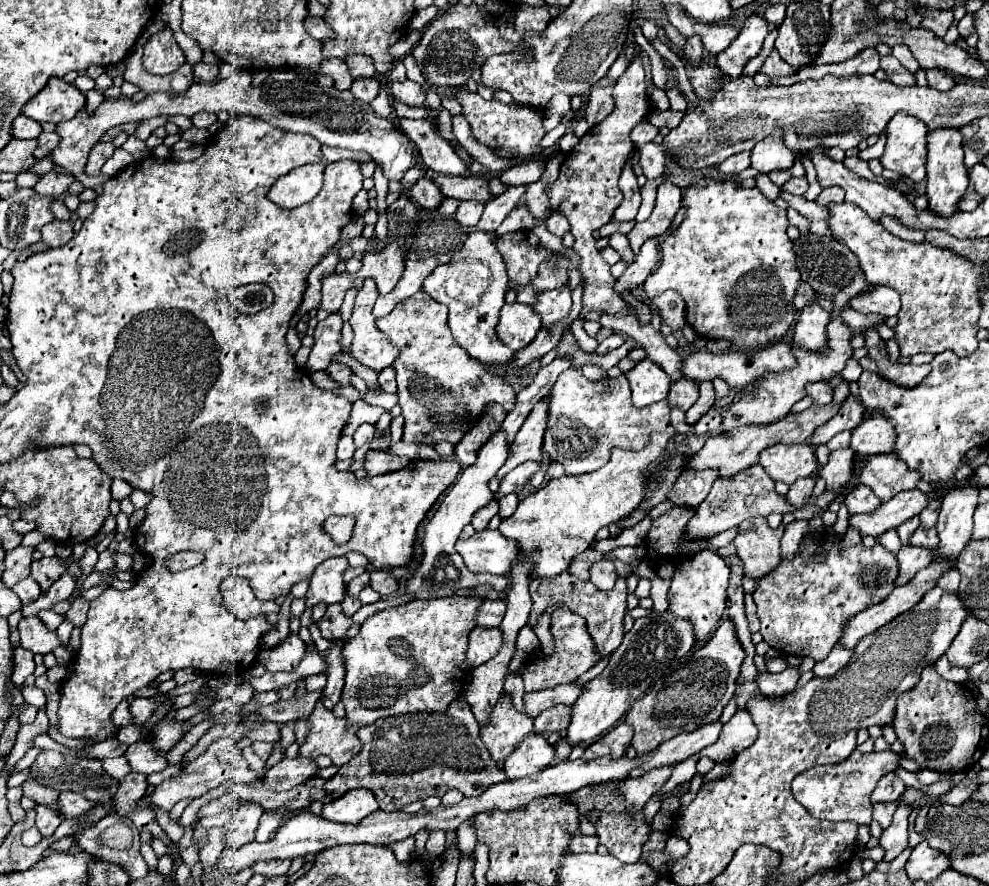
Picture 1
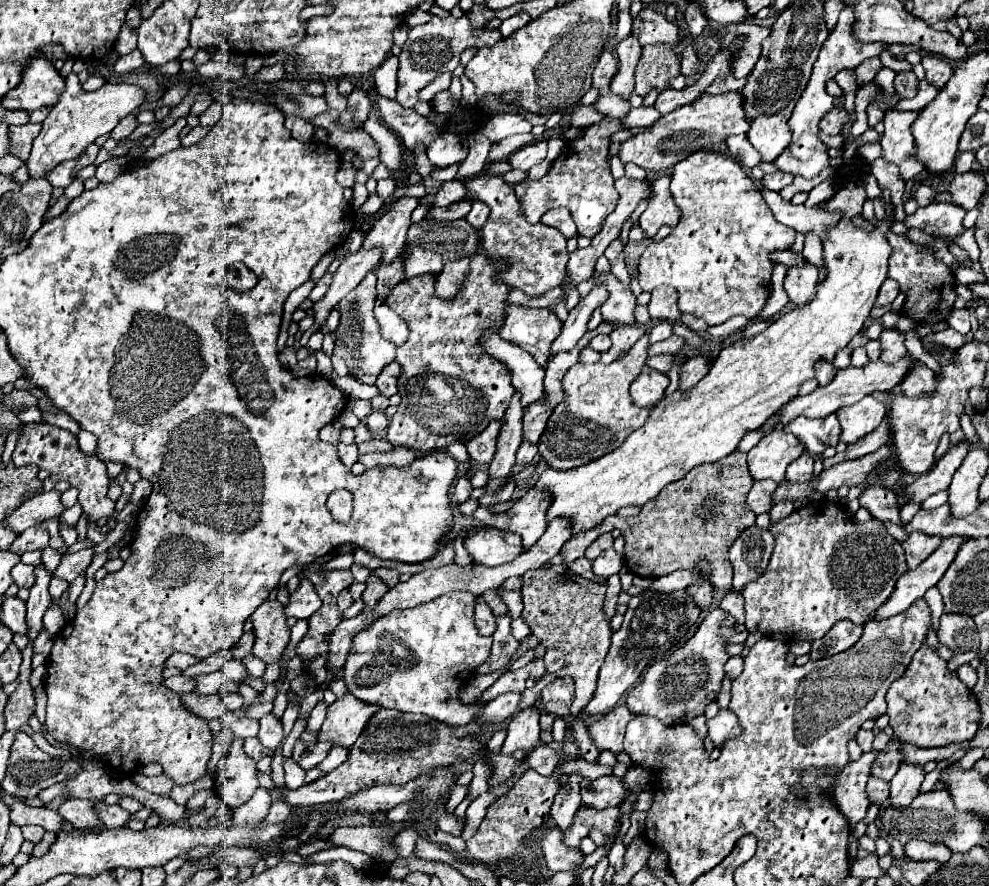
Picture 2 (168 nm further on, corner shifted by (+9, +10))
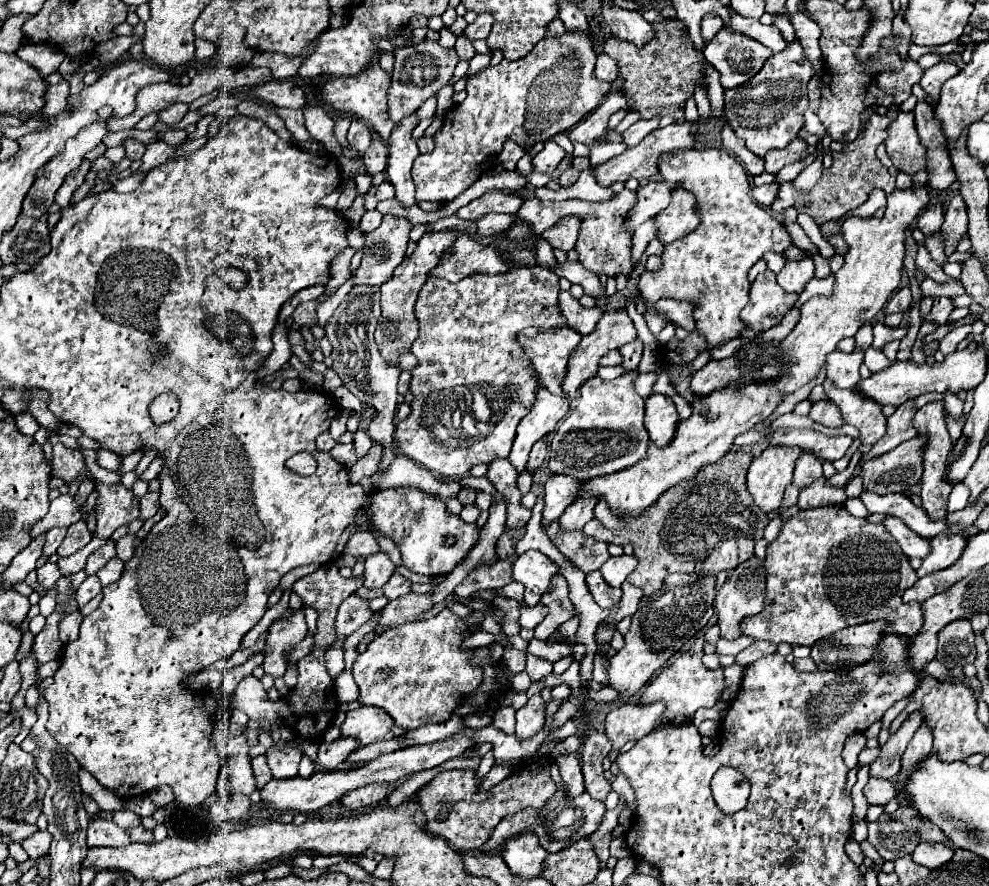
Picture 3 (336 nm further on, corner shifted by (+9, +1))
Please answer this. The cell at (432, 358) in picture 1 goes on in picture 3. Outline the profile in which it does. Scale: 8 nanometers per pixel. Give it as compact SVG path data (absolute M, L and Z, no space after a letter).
M512 267L504 275L474 275L458 283L430 277L416 305L420 337L414 341L412 353L420 365L412 371L412 413L396 425L396 449L422 467L446 477L462 477L478 463L488 465L498 457L508 457L516 427L530 411L542 387L534 365L516 343L516 337L526 327L536 327L538 331L568 327L560 313L558 293L558 275L546 267Z

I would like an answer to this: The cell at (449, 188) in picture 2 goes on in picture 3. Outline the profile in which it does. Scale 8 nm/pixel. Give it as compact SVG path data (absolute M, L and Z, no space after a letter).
M490 191L484 197L472 201L470 205L462 207L456 215L460 219L470 219L476 221L488 213L510 213L516 215L520 205L522 205L522 197L514 195L514 193L500 193L500 191Z

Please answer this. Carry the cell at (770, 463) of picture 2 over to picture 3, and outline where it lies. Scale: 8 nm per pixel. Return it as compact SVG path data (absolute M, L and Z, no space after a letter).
M766 447L748 469L748 491L756 505L770 513L782 505L784 489L792 483L794 463L800 457L798 447Z

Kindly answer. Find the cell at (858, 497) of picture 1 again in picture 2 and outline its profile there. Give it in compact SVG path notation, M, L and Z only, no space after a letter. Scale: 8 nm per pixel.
M866 486L858 498L860 506L866 508L874 518L878 520L890 520L894 524L900 524L898 522L898 514L900 514L900 508L898 508L898 500L896 500L896 494L888 488L882 488L882 486Z

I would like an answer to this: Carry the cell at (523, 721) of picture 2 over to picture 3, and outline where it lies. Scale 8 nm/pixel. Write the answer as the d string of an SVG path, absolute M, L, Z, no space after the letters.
M534 695L528 703L516 711L516 735L518 739L528 739L536 731L540 731L546 723L544 715L544 699L542 695Z

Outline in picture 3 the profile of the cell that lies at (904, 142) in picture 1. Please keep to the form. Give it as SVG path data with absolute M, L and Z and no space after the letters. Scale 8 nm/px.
M898 111L886 131L886 151L898 171L914 175L926 167L926 149L918 141L914 113Z

